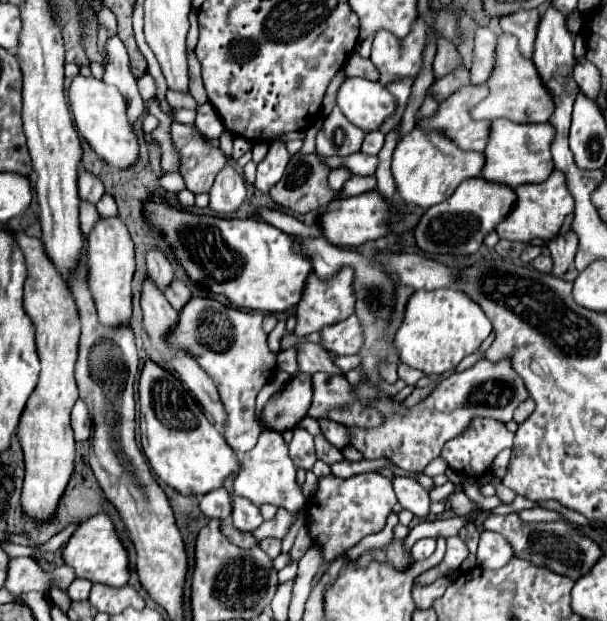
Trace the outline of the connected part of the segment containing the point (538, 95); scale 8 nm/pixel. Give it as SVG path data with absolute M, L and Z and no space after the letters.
M500 34L496 42L496 64L492 76L484 82L488 88L488 96L480 100L474 108L470 108L470 116L474 120L496 120L508 118L510 122L526 124L526 122L548 122L554 106L548 90L542 86L538 72L532 60L526 60L518 50L518 40L512 34Z

